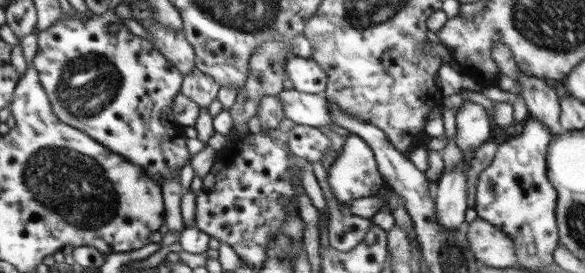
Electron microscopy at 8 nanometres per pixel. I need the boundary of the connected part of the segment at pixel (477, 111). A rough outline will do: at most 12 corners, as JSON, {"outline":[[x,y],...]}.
{"outline":[[463,100],[455,142],[471,156],[492,131],[483,105]]}

